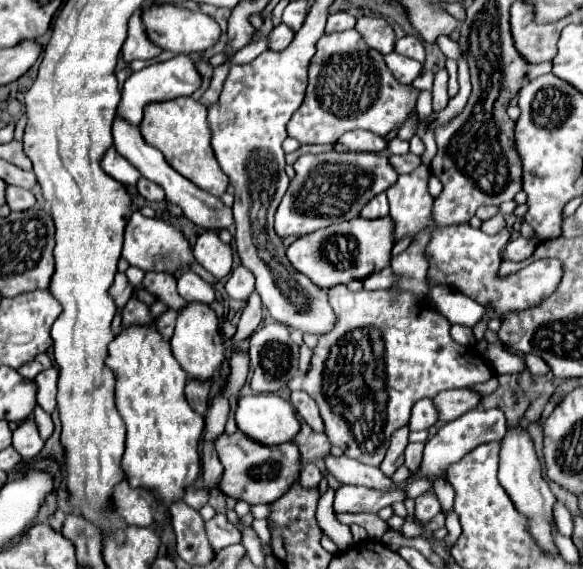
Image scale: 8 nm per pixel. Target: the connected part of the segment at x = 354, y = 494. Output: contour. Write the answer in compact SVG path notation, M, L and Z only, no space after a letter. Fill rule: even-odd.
M340 486L334 496L334 512L372 512L376 514L384 506L390 506L394 502L404 502L406 494L402 492L402 498L394 498L394 494L378 494L378 490L366 490L362 486Z

